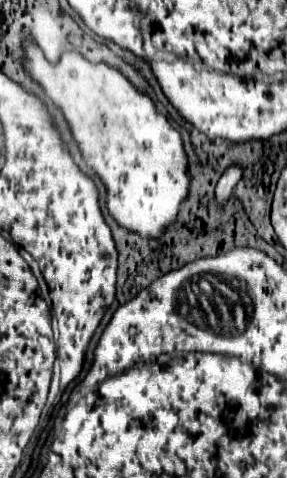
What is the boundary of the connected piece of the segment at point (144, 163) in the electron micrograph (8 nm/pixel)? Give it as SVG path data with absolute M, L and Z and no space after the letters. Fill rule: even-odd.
M26 44L24 66L32 74L32 78L44 86L46 94L64 110L68 122L72 124L74 136L78 138L80 148L86 154L88 166L96 170L96 174L108 188L110 214L118 220L120 226L134 230L142 236L158 238L162 230L170 222L174 222L178 206L188 194L186 154L179 132L176 132L168 124L168 120L156 110L148 95L138 92L118 70L106 64L90 64L74 52L64 54L58 64L50 64L36 46Z

